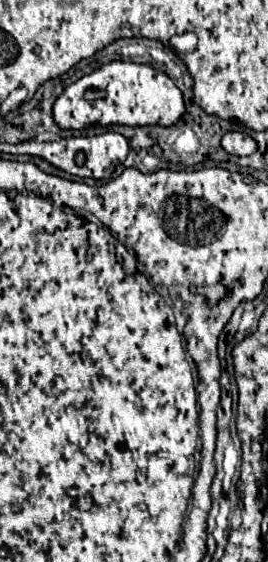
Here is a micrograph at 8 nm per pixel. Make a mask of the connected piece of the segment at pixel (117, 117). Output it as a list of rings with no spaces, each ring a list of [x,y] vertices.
[[[109,62],[99,70],[67,86],[53,104],[53,118],[61,128],[81,130],[93,124],[125,126],[173,126],[185,114],[183,92],[165,74],[147,64]]]

